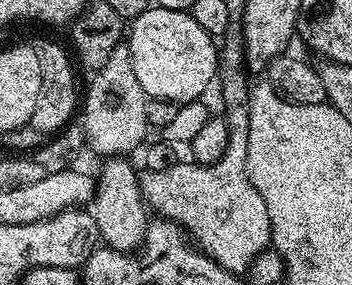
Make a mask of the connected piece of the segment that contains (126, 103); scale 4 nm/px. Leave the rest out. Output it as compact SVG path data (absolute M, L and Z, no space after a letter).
M120 43L110 58L101 68L95 69L92 81L88 84L88 93L82 96L82 123L84 126L84 139L89 149L100 155L100 158L120 158L125 154L132 154L136 147L145 143L144 135L150 132L146 118L146 106L149 97L145 96L142 86L138 82L138 74L134 74L134 62L130 59L130 50L127 43Z

